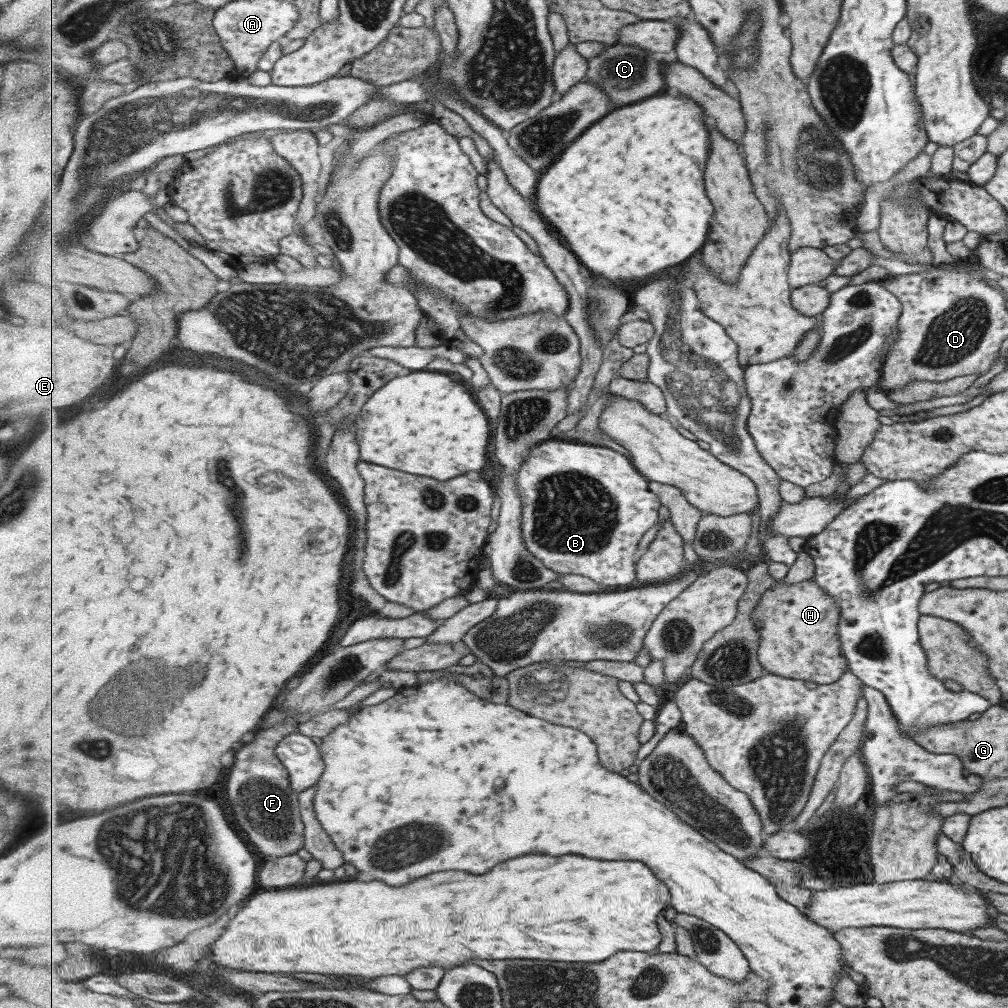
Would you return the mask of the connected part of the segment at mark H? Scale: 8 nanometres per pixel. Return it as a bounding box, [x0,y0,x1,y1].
[754,579,847,684]

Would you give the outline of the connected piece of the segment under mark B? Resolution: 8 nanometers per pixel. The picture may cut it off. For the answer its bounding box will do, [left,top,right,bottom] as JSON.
[516,438,663,589]

